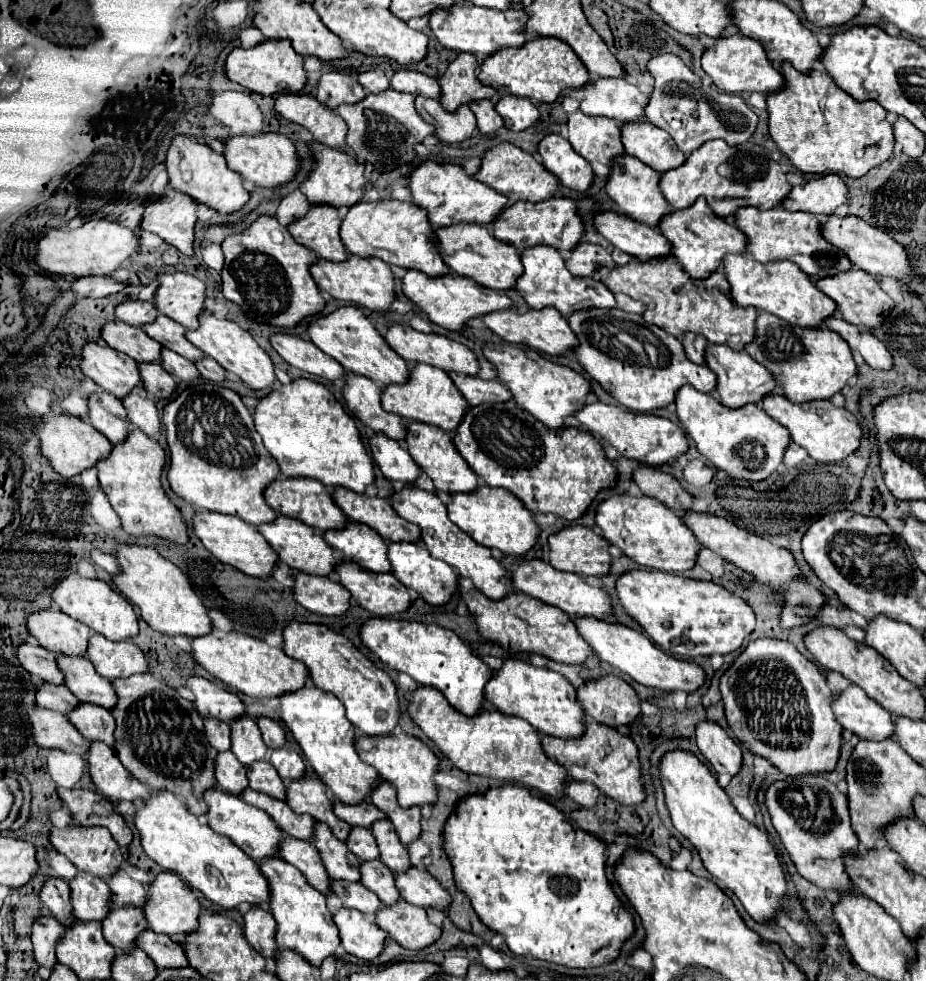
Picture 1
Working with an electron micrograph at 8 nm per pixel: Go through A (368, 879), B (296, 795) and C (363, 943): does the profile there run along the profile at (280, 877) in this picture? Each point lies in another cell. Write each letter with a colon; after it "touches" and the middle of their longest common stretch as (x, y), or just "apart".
A: apart
B: apart
C: touches (337, 929)

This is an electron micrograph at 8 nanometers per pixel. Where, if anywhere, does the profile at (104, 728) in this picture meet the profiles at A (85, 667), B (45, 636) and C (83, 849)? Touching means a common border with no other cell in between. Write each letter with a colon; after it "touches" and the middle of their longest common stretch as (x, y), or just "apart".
A: touches (96, 704)
B: apart
C: apart

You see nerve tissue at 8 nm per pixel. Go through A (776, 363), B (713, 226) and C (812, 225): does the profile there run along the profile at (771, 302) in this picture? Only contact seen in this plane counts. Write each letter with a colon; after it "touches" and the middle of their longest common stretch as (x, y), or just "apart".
A: touches (788, 323)
B: touches (728, 255)
C: touches (781, 260)

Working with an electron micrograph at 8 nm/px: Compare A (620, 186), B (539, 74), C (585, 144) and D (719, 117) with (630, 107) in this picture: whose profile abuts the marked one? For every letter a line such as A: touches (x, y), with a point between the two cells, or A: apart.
A: apart
B: touches (581, 87)
C: touches (601, 116)
D: touches (646, 106)

